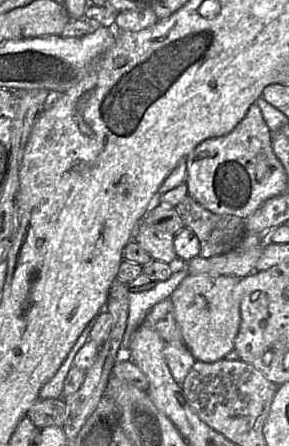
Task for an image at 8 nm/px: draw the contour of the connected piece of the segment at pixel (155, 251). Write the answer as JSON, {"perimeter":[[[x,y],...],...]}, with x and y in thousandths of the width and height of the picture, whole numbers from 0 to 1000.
{"perimeter":[[[488,498],[460,529],[460,538],[498,558],[529,583],[585,592],[612,572],[602,561],[602,527],[550,516],[536,504]]]}

